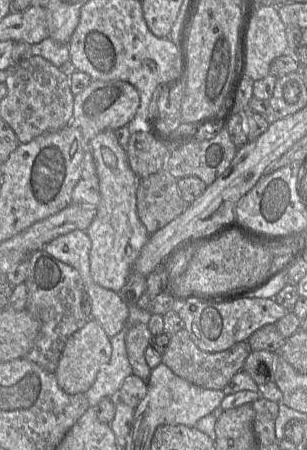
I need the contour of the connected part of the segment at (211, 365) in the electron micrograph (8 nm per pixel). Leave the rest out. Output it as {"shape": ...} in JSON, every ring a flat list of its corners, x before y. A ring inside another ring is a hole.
{"shape":[[184,328,170,336,168,347,162,355,162,363,174,374,194,385,205,389,222,390,231,378,243,369,243,364,251,351,248,341,240,341,221,352,204,352,196,346]]}

